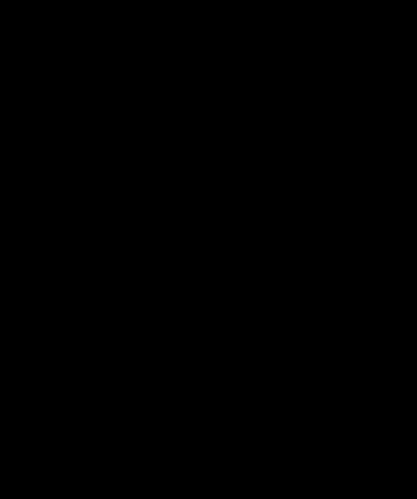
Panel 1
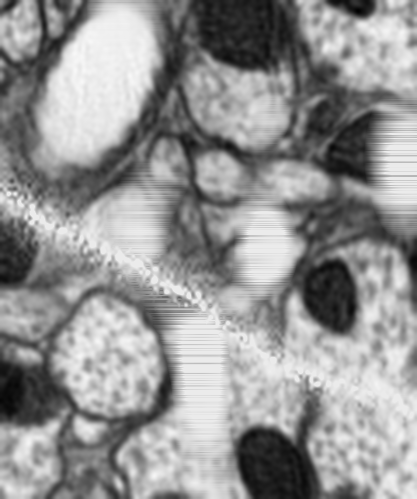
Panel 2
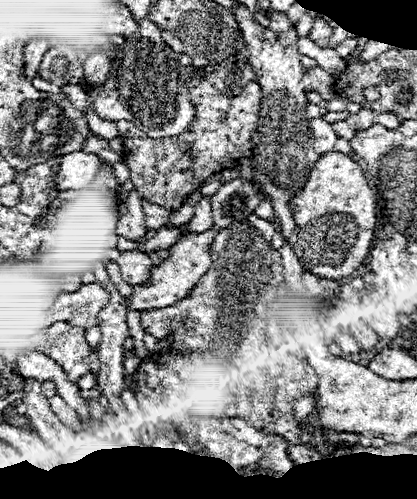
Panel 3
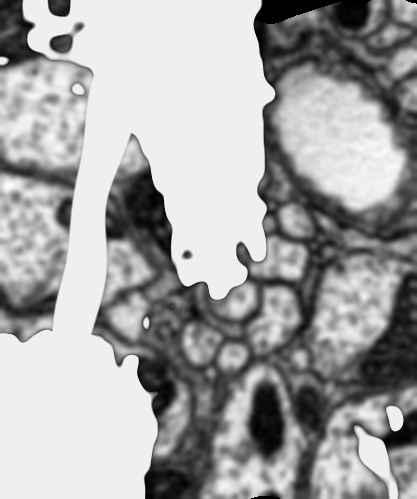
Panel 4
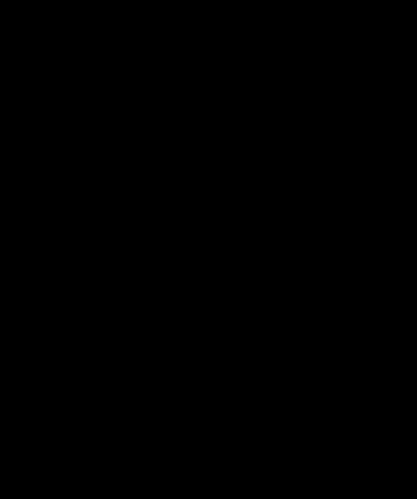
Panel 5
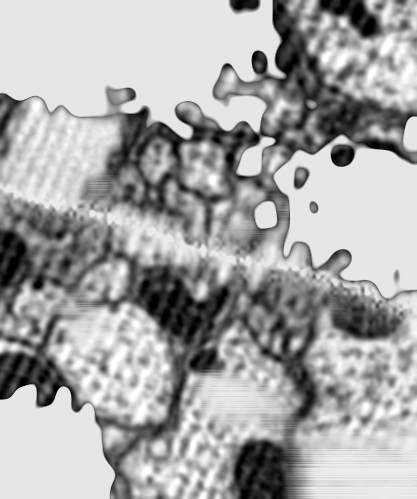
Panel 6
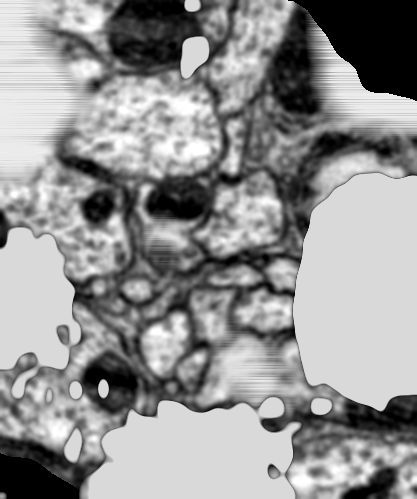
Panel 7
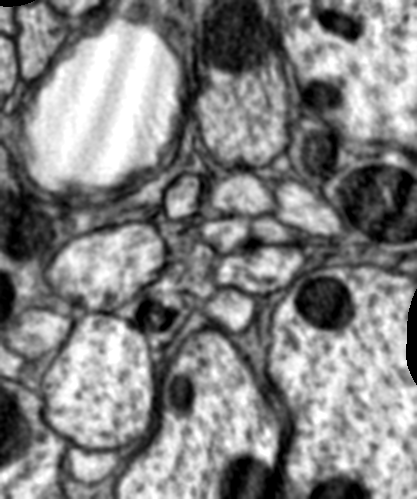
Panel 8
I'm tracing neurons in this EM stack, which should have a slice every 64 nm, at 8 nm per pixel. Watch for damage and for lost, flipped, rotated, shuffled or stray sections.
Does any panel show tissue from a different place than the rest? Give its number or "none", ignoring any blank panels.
3

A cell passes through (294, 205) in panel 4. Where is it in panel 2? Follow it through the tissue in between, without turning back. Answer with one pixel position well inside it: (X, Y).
(170, 163)

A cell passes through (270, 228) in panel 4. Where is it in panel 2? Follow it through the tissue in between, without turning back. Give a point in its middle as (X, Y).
(189, 218)

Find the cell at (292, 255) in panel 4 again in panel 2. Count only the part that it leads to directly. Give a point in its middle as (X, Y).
(220, 177)

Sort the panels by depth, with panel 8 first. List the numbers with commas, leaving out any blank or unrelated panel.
8, 2, 7, 6, 4

